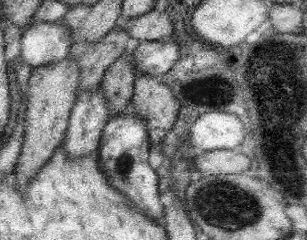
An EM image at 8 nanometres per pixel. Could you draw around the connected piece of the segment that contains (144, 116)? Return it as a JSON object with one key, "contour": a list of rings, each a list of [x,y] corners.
{"contour":[[[150,76],[135,79],[129,103],[136,116],[144,123],[148,143],[161,144],[166,131],[176,119],[178,102],[168,86]]]}

